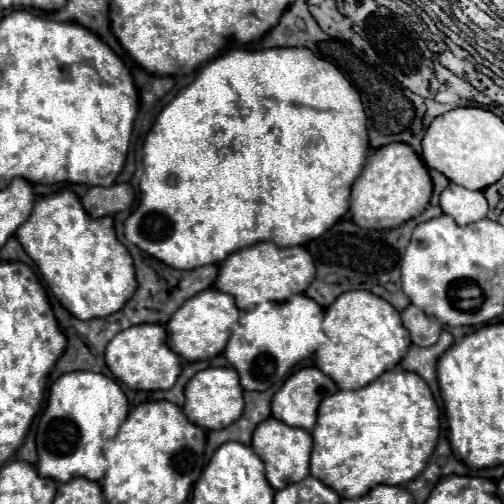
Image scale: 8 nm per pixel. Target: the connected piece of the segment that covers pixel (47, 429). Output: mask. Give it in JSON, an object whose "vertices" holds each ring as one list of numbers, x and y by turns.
{"vertices":[[90,370,70,372,60,376,50,386,48,406,40,416,40,432,36,436,38,444,38,472,56,482,68,482,70,478,84,476,98,482,106,468,104,442,114,438,120,424,128,416,128,400,120,386,104,376]]}

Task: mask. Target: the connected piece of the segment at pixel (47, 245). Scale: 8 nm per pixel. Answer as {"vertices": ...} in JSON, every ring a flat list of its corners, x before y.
{"vertices":[[60,190,56,194,38,198,32,216,16,230,16,238,26,250,26,254,36,262,44,282,50,286,50,290,60,300,60,304,80,320,104,318,118,312,136,290,132,256,126,250,126,246,118,242,114,232,114,220,110,216,92,220,84,212,78,196,72,190]]}

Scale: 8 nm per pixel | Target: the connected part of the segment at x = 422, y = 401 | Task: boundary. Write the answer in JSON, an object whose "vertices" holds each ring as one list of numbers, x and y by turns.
{"vertices":[[390,370,372,384,358,390,338,390,324,398,318,408,318,422,312,430,314,448,310,458,310,474,336,490,342,498,364,496,376,484,400,486,414,480,428,464,438,442,438,406,428,384,416,372]]}

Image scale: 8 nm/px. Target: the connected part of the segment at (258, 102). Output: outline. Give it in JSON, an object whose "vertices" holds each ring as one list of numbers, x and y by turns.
{"vertices":[[236,48,222,52,216,60,208,62,198,78,158,114,152,130,148,132,144,140,144,174,140,178,140,202,136,210,124,220,124,236,146,254,162,260,176,270,194,270,206,264,220,264,232,252,266,240,282,248,306,244,328,232,328,228,332,228,348,212,348,196,354,180,362,172,366,154,368,128,360,94,332,62,320,60,314,52,308,52,308,48,270,48,260,52]]}

